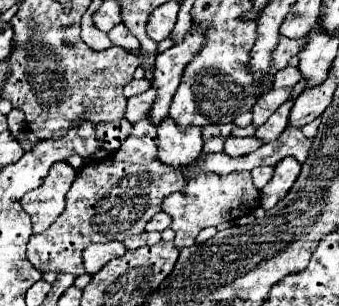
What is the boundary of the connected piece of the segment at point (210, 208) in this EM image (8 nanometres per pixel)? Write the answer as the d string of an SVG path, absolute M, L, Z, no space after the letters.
M230 173L230 175L196 175L188 179L182 191L168 195L162 201L162 211L172 217L172 229L176 233L174 245L178 249L190 247L196 241L196 235L204 227L216 227L224 221L234 221L260 205L260 191L252 183L250 173Z

